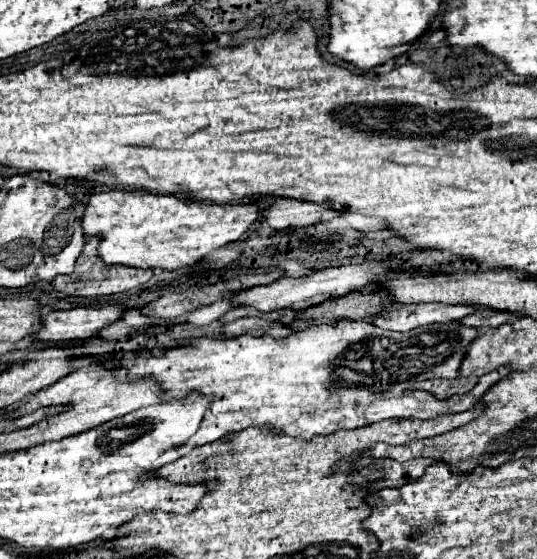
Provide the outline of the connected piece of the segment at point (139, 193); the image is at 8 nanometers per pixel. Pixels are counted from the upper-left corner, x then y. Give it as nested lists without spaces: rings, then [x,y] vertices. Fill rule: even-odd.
[[[109,190],[101,194],[93,194],[83,212],[83,234],[97,236],[99,242],[99,258],[105,264],[121,264],[133,268],[161,268],[161,270],[177,270],[185,266],[193,266],[209,252],[235,242],[243,236],[243,232],[257,220],[259,208],[255,204],[247,206],[231,206],[231,204],[209,204],[195,200],[181,200],[171,194],[153,194],[145,190]]]

